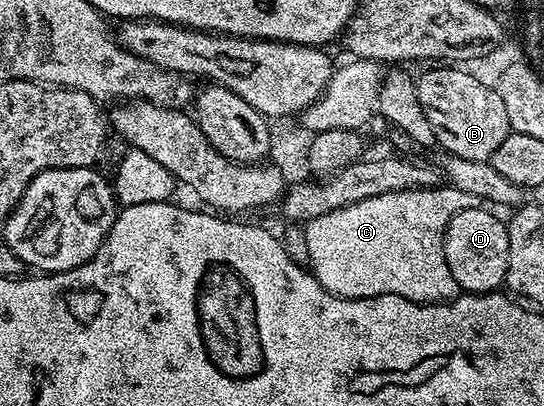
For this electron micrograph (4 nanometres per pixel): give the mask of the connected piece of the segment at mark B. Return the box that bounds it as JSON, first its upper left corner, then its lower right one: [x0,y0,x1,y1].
[416,65,510,161]

